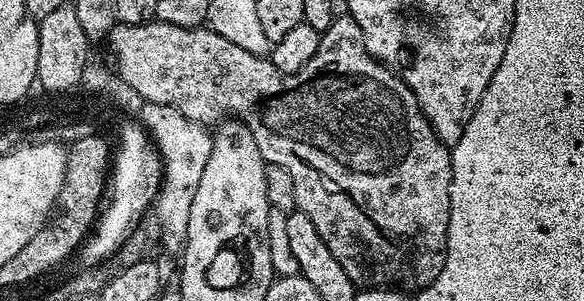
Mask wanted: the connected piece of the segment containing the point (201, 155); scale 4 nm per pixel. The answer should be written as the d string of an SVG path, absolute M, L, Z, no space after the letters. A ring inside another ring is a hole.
M151 101L145 102L141 107L143 109L140 122L146 132L149 133L150 139L162 158L162 185L154 197L153 208L155 210L163 209L166 213L178 213L178 215L181 215L178 217L178 230L175 233L170 229L163 231L162 245L168 252L178 255L186 246L186 232L188 231L188 219L186 217L192 211L192 199L196 199L196 187L200 187L200 179L204 175L204 166L208 163L208 155L212 155L214 150L214 138L207 126L188 119L188 115L180 115L180 111L176 111L176 107L152 103ZM174 165L182 165L183 170L174 170Z

